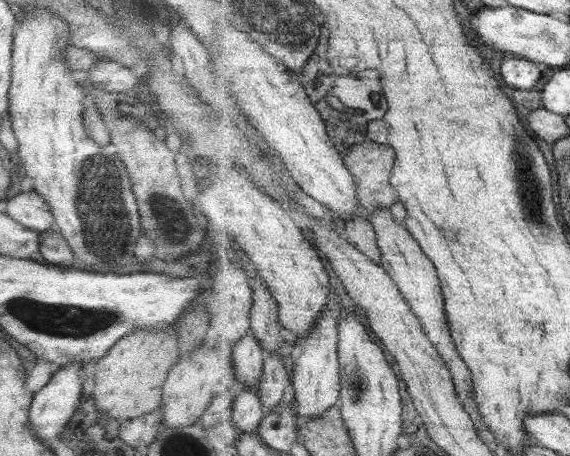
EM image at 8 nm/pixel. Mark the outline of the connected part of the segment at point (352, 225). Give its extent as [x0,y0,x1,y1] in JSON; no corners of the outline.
[345,218,383,265]

